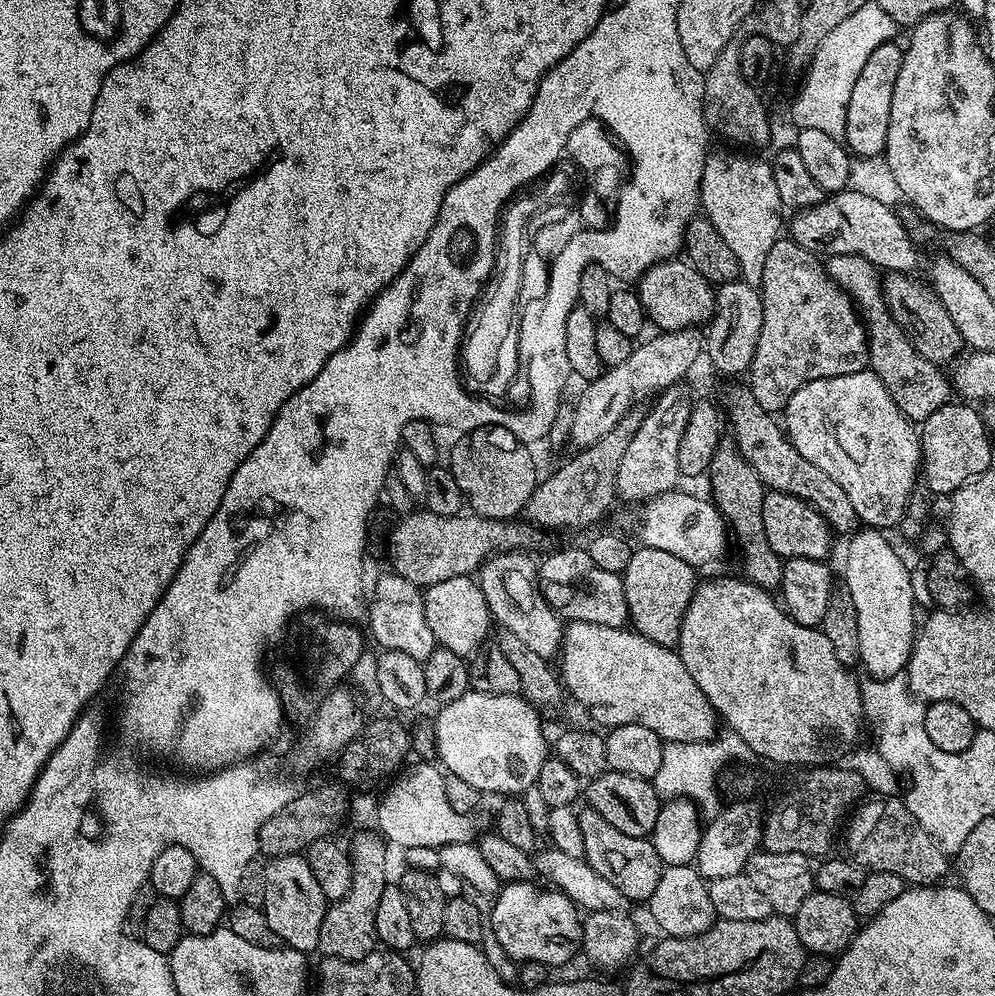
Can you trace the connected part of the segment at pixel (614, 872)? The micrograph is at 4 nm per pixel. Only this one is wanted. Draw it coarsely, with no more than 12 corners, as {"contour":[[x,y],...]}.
{"contour":[[587,806],[583,859],[629,902],[665,870],[651,839],[622,834]]}

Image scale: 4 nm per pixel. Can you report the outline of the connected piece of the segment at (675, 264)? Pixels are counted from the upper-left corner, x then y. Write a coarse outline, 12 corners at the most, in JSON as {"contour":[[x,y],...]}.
{"contour":[[684,258],[636,282],[660,332],[707,325],[713,285]]}

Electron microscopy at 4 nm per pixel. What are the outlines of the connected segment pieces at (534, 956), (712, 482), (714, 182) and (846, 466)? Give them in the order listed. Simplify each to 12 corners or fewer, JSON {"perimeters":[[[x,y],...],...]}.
{"perimeters":[[[505,883],[493,932],[511,958],[564,964],[582,912],[563,892]],[[721,439],[710,499],[740,547],[743,579],[779,589],[784,560],[766,542],[754,466]],[[715,149],[701,209],[759,288],[784,207],[767,159]],[[871,370],[806,382],[783,408],[802,458],[857,521],[901,523],[917,425]]]}

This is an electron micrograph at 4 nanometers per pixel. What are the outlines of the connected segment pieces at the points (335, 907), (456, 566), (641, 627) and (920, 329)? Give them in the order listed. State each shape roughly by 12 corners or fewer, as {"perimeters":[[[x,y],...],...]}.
{"perimeters":[[[375,831],[350,844],[352,889],[325,907],[319,951],[361,960],[377,951],[386,883]],[[413,510],[390,568],[421,590],[528,540],[515,519]],[[637,547],[622,574],[631,627],[675,649],[693,565]],[[884,272],[886,306],[922,358],[941,366],[964,339],[927,283]]]}

